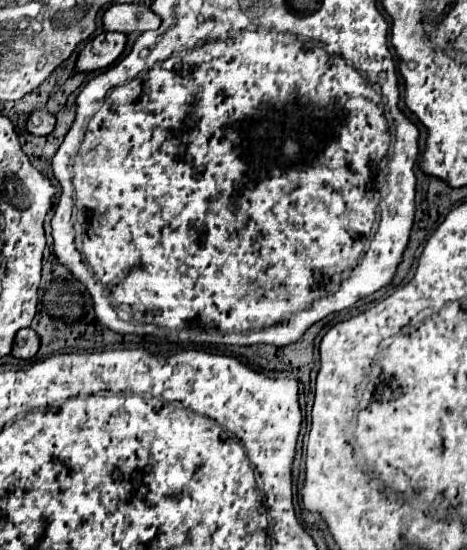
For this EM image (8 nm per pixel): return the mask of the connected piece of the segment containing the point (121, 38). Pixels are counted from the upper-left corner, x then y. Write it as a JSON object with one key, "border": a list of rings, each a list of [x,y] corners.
{"border":[[[102,32],[94,36],[76,58],[76,72],[94,72],[110,66],[124,50],[126,36],[118,32]]]}

